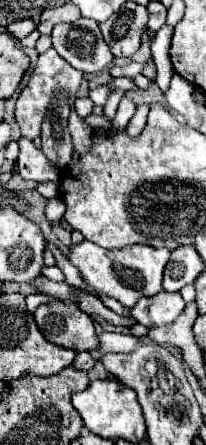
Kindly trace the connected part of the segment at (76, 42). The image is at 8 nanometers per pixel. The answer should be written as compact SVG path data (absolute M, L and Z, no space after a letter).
M78 18L72 24L58 24L52 42L56 52L82 72L100 72L114 60L94 20Z

